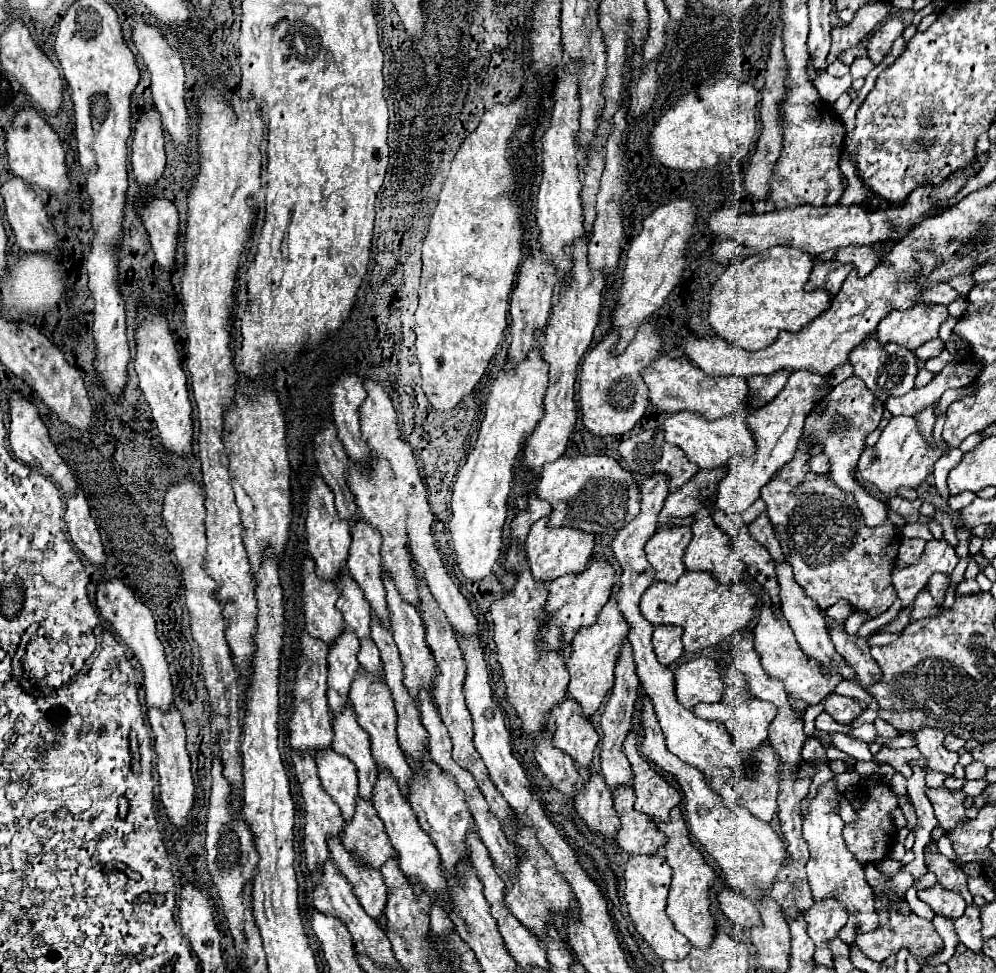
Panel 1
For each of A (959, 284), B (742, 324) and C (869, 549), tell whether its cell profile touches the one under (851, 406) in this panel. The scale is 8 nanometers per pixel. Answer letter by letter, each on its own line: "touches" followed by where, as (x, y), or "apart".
A: apart
B: apart
C: touches (856, 504)

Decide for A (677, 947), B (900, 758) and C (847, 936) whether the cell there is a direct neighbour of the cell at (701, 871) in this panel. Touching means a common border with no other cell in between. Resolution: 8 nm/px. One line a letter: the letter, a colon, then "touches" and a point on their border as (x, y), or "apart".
A: touches (666, 902)
B: apart
C: apart

